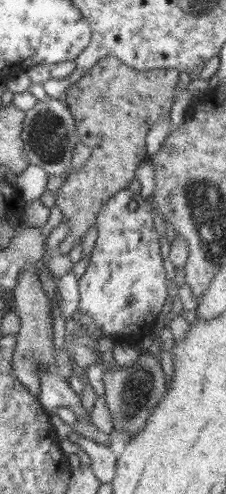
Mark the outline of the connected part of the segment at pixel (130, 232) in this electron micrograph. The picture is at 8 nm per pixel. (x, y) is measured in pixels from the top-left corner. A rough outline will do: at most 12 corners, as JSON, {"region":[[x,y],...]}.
{"region":[[119,190],[96,218],[79,319],[118,344],[172,295],[153,205]]}

